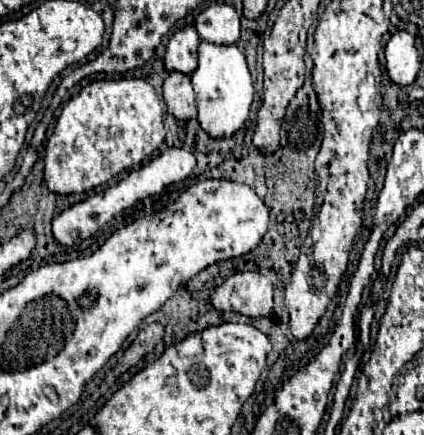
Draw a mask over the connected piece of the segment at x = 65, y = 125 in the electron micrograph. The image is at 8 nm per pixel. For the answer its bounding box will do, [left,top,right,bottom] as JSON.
[44,78,165,194]

